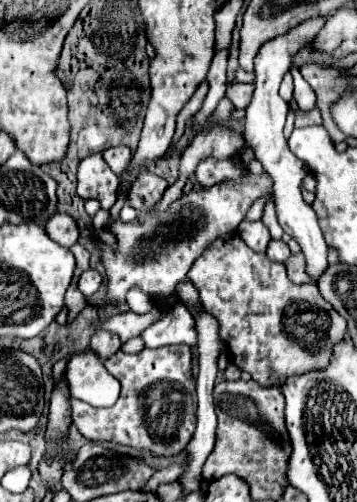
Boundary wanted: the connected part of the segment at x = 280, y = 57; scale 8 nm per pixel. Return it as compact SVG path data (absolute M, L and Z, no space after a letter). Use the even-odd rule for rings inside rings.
M314 18L314 20L308 20L300 26L296 26L290 32L262 44L262 50L258 50L258 54L254 58L256 90L254 90L252 102L246 108L246 118L244 118L244 140L252 146L256 160L260 160L264 172L270 174L270 178L274 180L272 190L274 190L274 206L276 206L278 222L280 222L282 230L300 244L302 254L308 264L306 270L314 280L318 280L318 276L328 266L328 260L326 260L328 246L326 246L326 240L322 238L322 230L318 226L318 216L314 214L314 208L310 204L306 204L300 194L300 184L302 184L302 178L308 174L308 170L306 170L306 164L292 154L292 150L288 148L288 140L282 134L284 120L288 115L288 102L280 98L278 86L282 82L282 76L290 68L290 58L304 46L306 40L314 38L324 24L326 24L324 18Z

